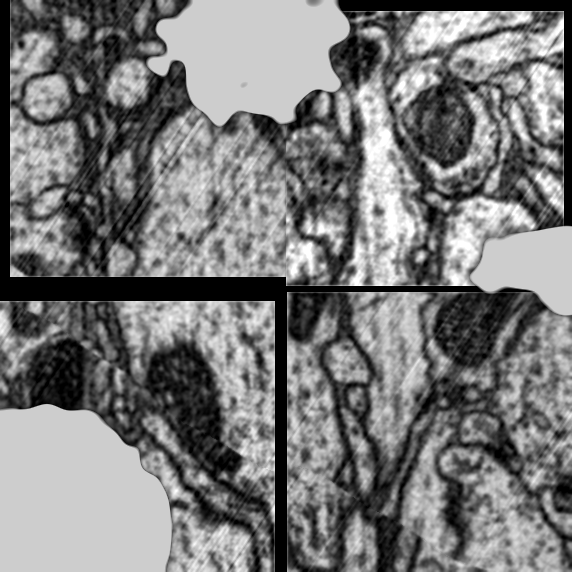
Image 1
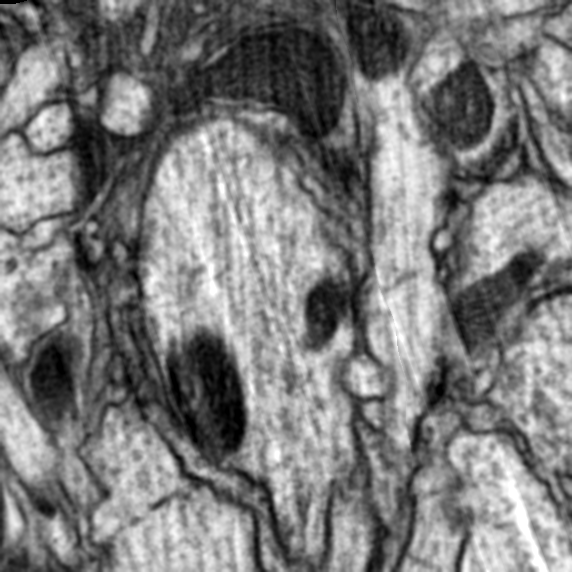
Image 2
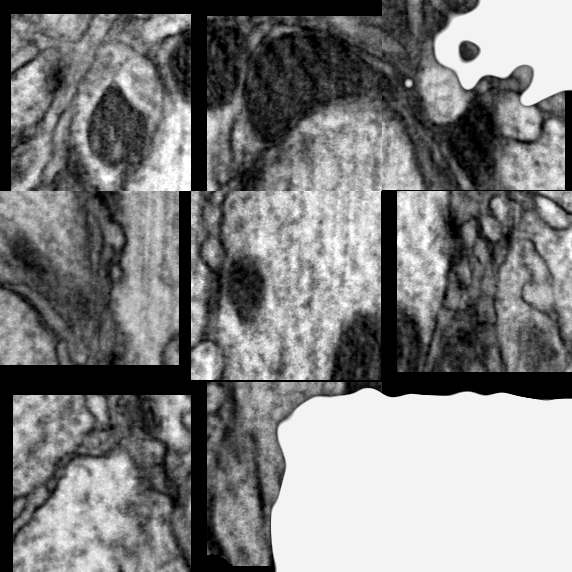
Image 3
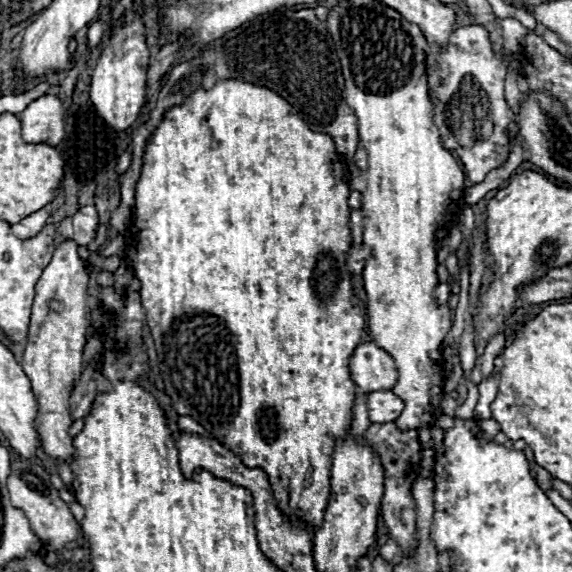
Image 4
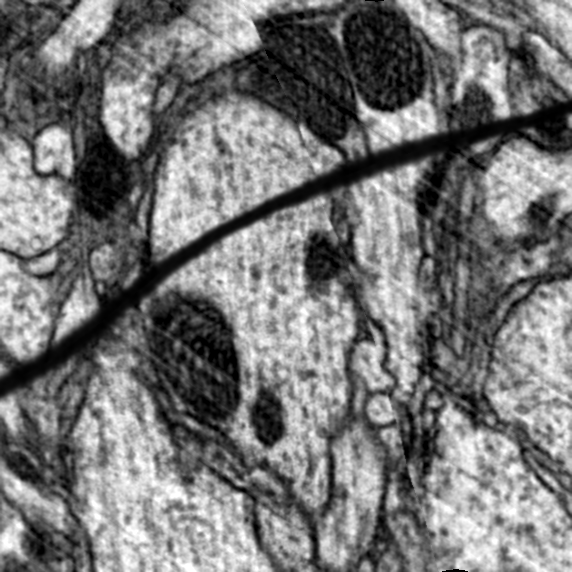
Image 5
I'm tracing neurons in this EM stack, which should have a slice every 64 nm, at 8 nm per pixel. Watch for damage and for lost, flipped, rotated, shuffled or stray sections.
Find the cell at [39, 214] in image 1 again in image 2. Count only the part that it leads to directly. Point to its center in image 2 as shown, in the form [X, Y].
[43, 233]

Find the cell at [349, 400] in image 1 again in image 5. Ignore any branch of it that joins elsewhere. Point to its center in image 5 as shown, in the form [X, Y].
[381, 410]

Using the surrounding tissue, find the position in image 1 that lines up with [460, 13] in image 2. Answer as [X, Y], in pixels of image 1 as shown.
[441, 29]

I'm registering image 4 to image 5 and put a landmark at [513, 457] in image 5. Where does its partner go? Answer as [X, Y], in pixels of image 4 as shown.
[521, 477]

